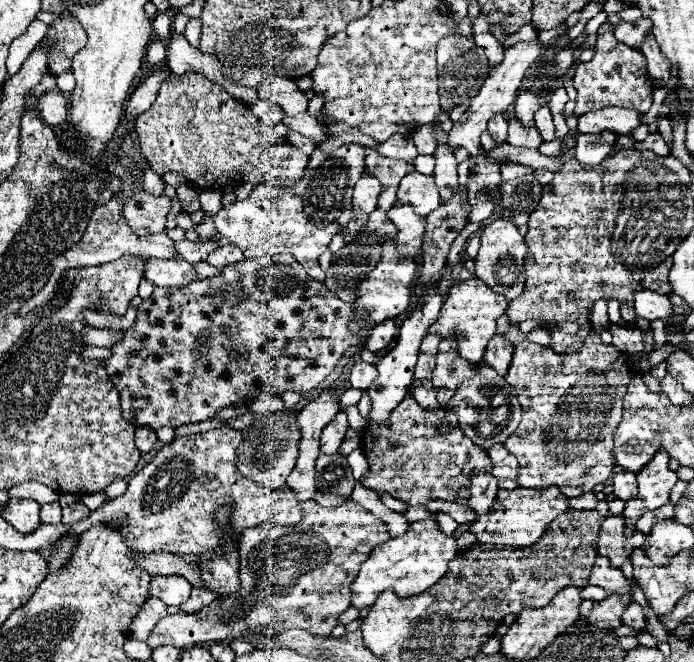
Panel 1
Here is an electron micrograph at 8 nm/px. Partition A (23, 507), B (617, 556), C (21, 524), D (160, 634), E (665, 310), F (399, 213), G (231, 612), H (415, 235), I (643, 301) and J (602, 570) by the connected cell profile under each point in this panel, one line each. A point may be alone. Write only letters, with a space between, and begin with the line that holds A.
A C
B
D G
E I
F H
J

